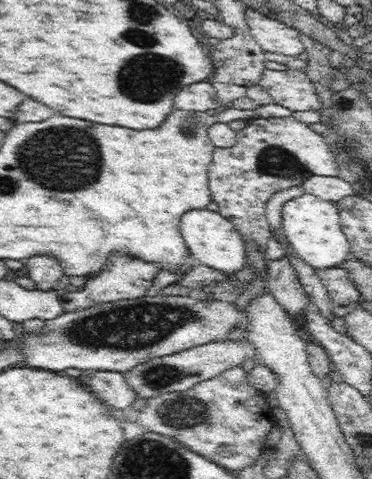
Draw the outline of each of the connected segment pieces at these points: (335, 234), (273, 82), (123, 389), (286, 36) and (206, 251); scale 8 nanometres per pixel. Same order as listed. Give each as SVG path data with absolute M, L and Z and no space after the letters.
M304 193L282 206L282 234L290 248L317 270L338 267L351 256L351 248L340 226L337 203Z
M265 69L259 84L269 92L274 103L292 112L312 110L322 113L315 84L305 70Z
M97 371L92 375L88 389L106 405L122 411L138 398L127 384L125 374L117 371Z
M251 8L245 9L245 18L254 40L272 54L298 56L304 52L298 30L268 16L264 16Z
M189 210L182 215L180 232L195 262L200 262L224 274L236 274L246 268L246 244L243 236L234 228L233 222L224 218L219 212Z

